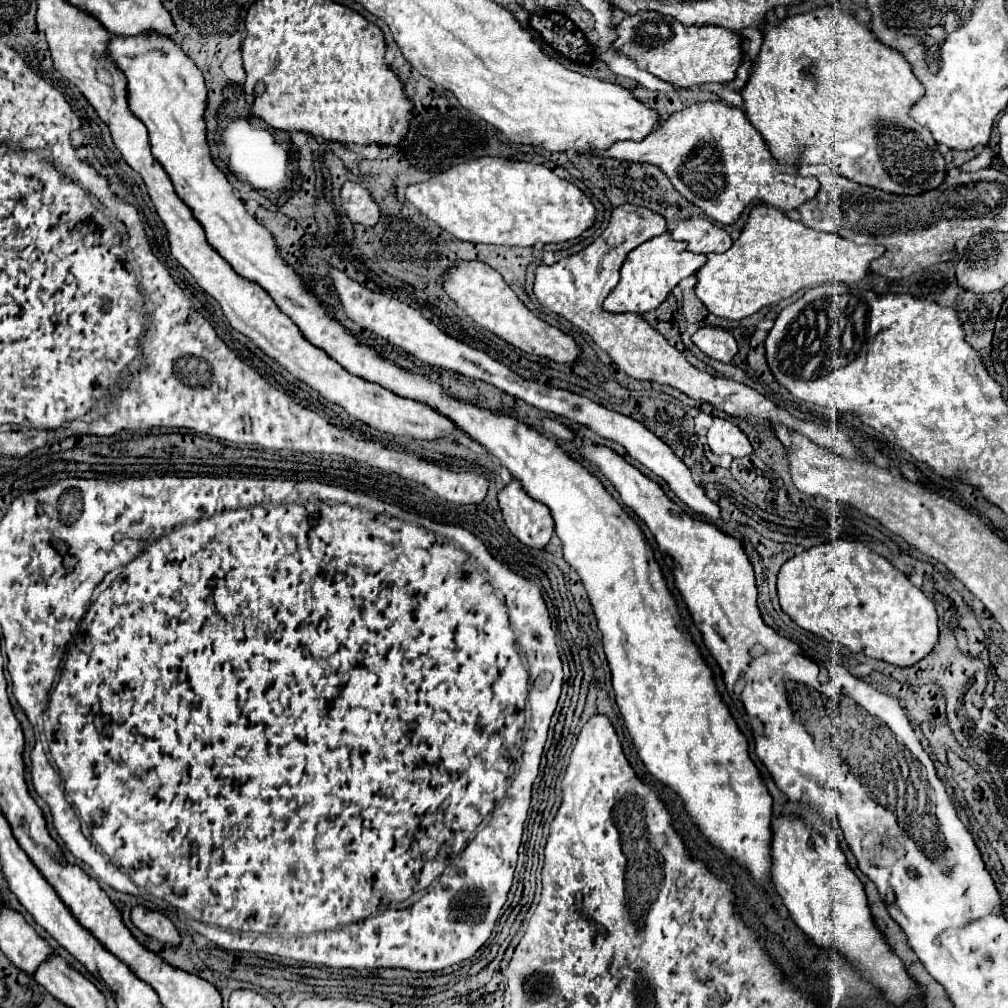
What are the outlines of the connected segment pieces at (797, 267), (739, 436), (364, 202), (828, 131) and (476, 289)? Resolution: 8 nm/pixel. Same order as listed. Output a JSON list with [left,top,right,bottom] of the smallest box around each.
[[696,204,884,320],[706,418,752,458],[342,182,380,224],[742,6,946,194],[444,262,580,364]]

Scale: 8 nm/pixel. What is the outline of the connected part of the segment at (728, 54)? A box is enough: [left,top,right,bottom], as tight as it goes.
[616,12,742,86]

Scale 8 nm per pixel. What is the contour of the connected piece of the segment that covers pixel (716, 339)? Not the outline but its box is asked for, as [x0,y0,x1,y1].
[692,328,738,362]

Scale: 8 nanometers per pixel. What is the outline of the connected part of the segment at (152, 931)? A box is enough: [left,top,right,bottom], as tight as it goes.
[132,906,182,948]

